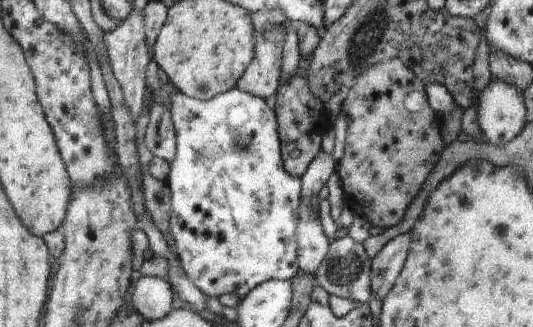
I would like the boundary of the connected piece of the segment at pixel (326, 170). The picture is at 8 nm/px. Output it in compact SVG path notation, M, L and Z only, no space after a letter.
M321 151L317 153L315 160L308 166L301 182L303 182L302 200L308 205L319 207L318 194L325 185L329 176L336 171L337 162L332 154Z

